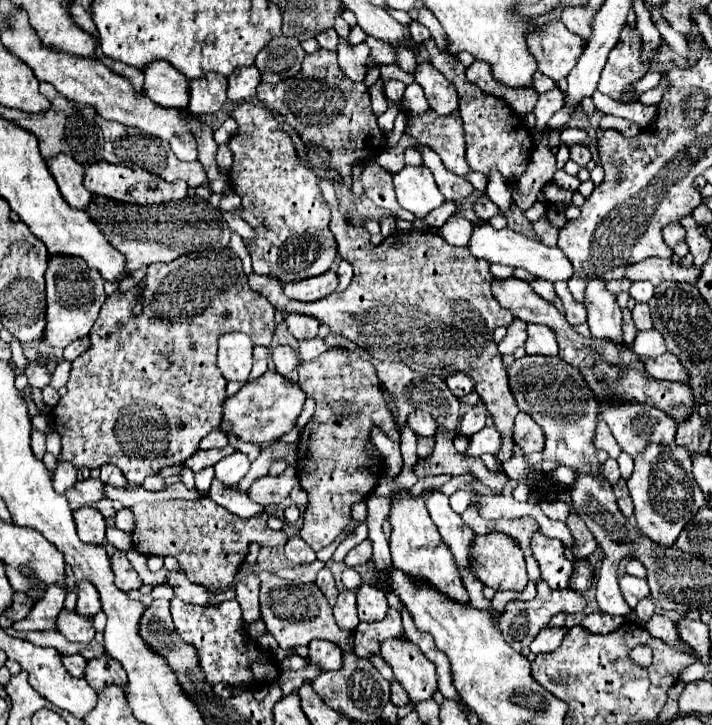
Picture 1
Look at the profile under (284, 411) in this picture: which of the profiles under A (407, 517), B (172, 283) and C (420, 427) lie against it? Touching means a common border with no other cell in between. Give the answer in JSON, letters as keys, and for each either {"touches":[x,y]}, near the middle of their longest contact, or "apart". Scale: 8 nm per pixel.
{"A":"apart","B":{"touches":[221,412]},"C":"apart"}

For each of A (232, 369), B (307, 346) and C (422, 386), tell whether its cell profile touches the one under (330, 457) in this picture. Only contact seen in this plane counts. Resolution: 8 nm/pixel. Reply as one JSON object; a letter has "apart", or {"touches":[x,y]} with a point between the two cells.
{"A":"apart","B":{"touches":[315,357]},"C":{"touches":[378,379]}}

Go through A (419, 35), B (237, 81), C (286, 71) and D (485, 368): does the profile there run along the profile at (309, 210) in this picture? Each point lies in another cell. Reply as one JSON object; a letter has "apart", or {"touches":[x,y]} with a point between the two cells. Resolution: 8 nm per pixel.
{"A":"apart","B":{"touches":[243,100]},"C":"apart","D":{"touches":[330,214]}}

